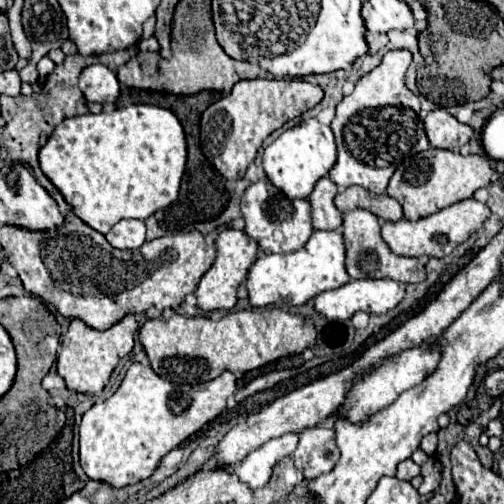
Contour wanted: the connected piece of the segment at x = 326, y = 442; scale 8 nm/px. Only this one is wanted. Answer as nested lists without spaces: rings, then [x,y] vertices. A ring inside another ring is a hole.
[[[314,426],[302,430],[298,448],[292,454],[292,458],[296,468],[308,480],[330,472],[340,458],[334,430],[328,426]]]

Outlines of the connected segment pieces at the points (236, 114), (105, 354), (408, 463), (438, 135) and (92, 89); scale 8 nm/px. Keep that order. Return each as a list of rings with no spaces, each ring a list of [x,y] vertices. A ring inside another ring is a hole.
[[[240,80],[232,92],[210,104],[202,114],[200,122],[200,146],[204,156],[216,166],[216,170],[226,180],[244,178],[246,168],[254,162],[262,142],[288,120],[300,116],[302,112],[314,108],[324,98],[324,92],[318,84],[306,80]]]
[[[132,314],[122,318],[108,330],[94,330],[82,320],[72,320],[66,336],[62,338],[62,346],[58,352],[58,374],[64,378],[66,386],[74,392],[82,394],[98,394],[108,384],[108,378],[122,356],[126,356],[134,348],[134,334],[138,330],[138,322]]]
[[[404,460],[398,464],[398,472],[396,472],[396,478],[400,480],[412,480],[414,476],[420,474],[420,466],[414,464],[412,460]]]
[[[444,108],[428,112],[424,120],[424,128],[432,148],[444,148],[452,152],[458,152],[472,138],[472,132],[474,132],[472,126],[458,122]]]
[[[92,64],[80,74],[80,90],[88,102],[116,102],[120,94],[120,84],[116,72],[106,68],[104,64]]]

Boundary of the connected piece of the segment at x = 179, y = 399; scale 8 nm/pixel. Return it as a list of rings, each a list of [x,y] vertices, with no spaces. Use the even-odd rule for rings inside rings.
[[[132,364],[124,376],[120,388],[102,404],[94,404],[80,422],[80,464],[82,470],[92,480],[108,482],[114,488],[124,488],[130,484],[138,484],[154,474],[160,466],[160,460],[188,440],[194,432],[206,426],[210,420],[220,416],[226,410],[226,398],[236,392],[236,376],[232,372],[224,372],[218,378],[206,384],[194,386],[178,386],[168,380],[162,380],[150,366]]]

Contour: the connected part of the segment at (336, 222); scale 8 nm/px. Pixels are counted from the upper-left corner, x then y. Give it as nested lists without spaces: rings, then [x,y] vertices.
[[[324,176],[314,186],[310,194],[312,204],[312,224],[316,230],[336,230],[342,226],[342,212],[334,206],[334,196],[338,194],[336,184]]]

